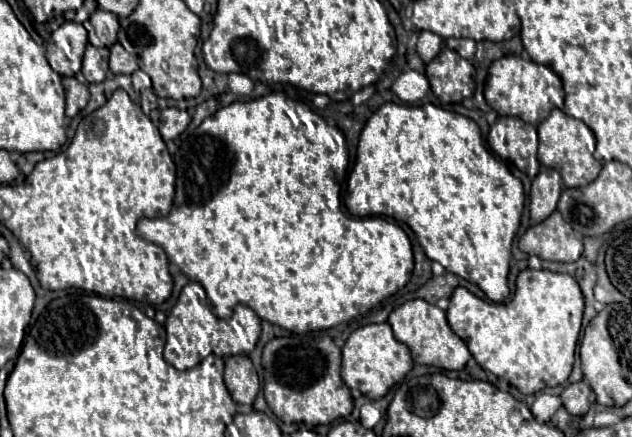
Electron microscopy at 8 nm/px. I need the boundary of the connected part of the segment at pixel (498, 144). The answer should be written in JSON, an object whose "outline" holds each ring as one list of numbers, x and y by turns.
{"outline":[[501,116,489,130,487,145,499,158,513,162,529,178,539,173,538,132,533,124,521,118]]}

